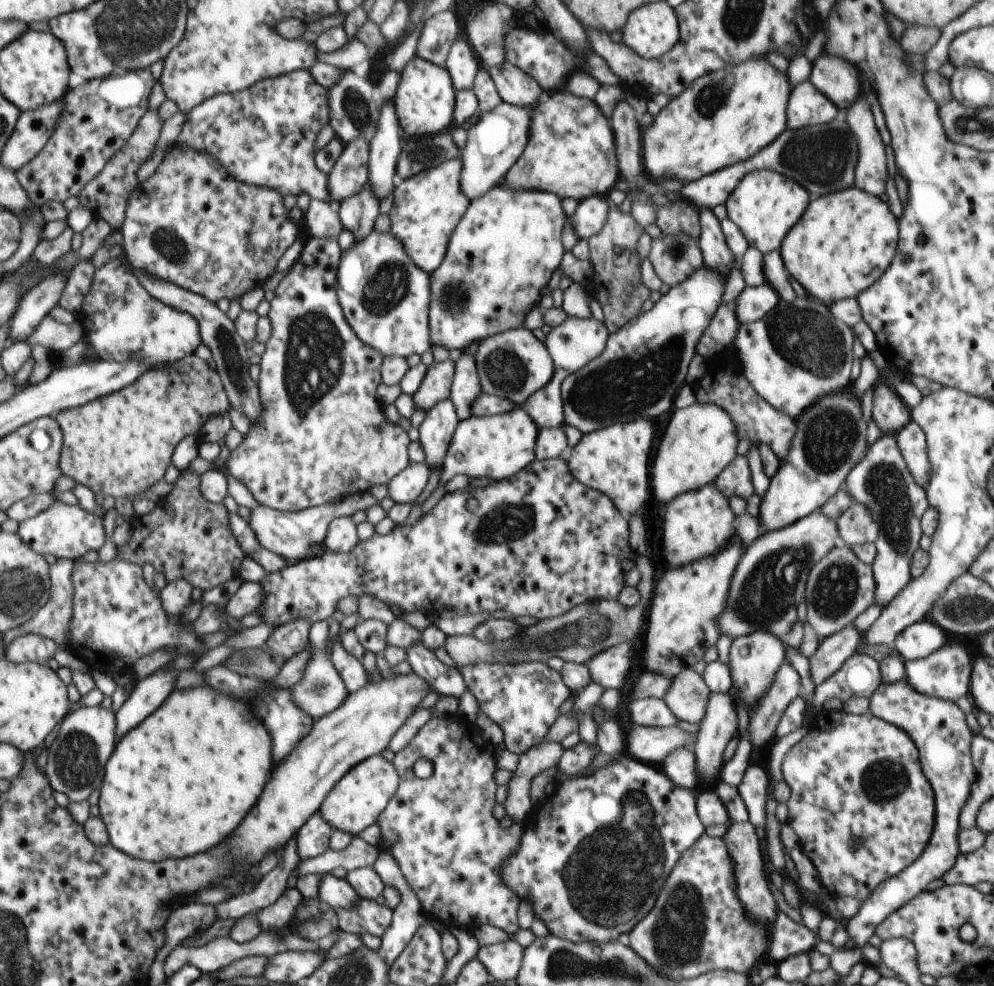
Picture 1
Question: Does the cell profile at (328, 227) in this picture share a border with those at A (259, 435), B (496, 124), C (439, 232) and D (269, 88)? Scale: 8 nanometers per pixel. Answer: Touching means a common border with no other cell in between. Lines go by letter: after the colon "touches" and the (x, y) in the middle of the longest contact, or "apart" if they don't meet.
A: touches (323, 238)
B: apart
C: apart
D: touches (325, 201)

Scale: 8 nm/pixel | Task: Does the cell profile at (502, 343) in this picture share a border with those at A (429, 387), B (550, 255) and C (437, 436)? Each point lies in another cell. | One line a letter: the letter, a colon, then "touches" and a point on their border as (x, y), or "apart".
A: apart
B: touches (501, 332)
C: apart

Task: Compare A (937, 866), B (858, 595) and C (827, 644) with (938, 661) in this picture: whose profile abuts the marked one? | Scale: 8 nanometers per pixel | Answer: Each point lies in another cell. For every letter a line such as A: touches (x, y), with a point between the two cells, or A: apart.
A: touches (926, 694)
B: apart
C: apart

